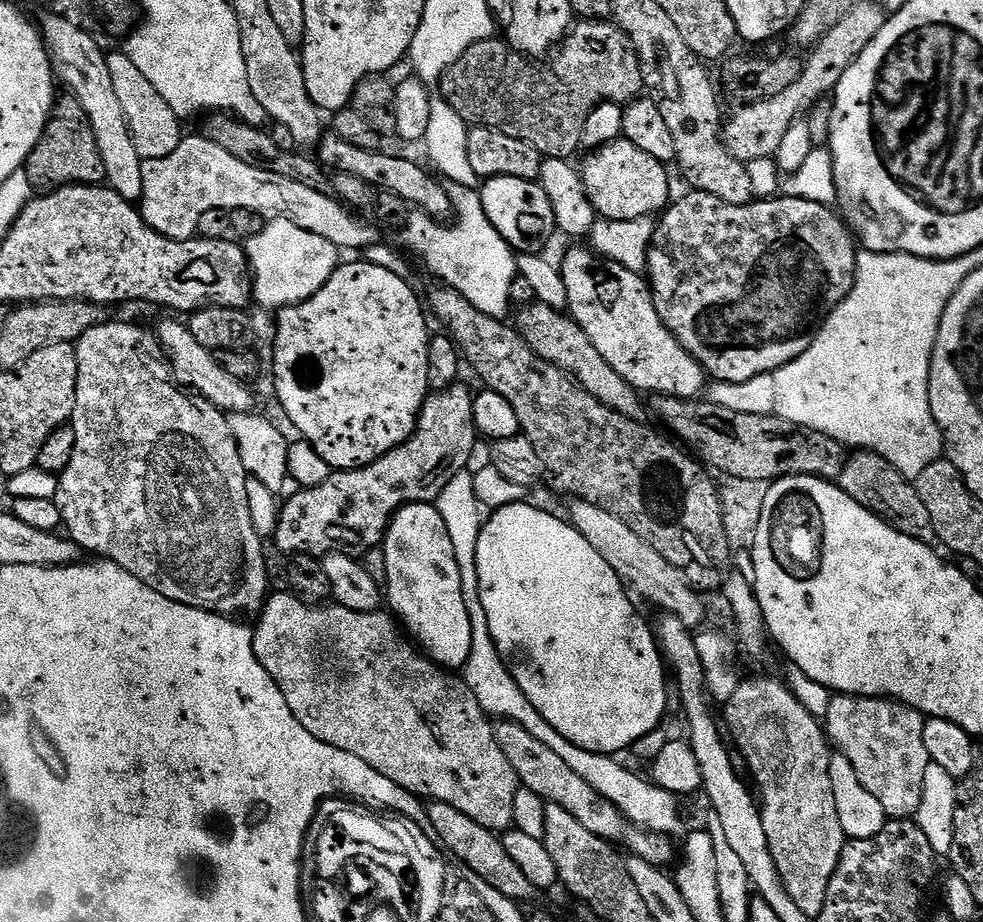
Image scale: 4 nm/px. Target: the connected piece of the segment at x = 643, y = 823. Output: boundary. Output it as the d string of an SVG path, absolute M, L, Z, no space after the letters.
M485 466L480 468L471 476L471 471L460 472L454 478L450 478L446 490L435 500L435 506L442 514L442 522L446 522L446 531L450 534L450 542L454 545L454 558L458 558L458 574L462 574L462 598L466 598L466 614L470 614L470 626L472 627L472 641L470 642L470 658L466 661L462 669L462 679L468 683L474 698L482 706L482 710L487 712L489 717L501 720L512 720L522 730L530 730L538 742L546 742L554 754L562 757L562 762L574 770L602 798L610 800L615 808L628 819L631 824L638 825L639 828L647 828L649 832L661 832L663 836L675 837L676 831L680 828L680 804L681 801L673 792L667 792L656 787L655 784L644 780L640 776L635 776L632 772L627 772L624 768L616 768L616 764L611 755L582 750L578 746L571 744L522 694L518 682L508 673L508 668L504 665L504 658L498 654L494 646L494 638L490 634L490 622L486 622L486 610L482 607L482 594L478 586L478 538L482 527L482 515L480 516L480 503L488 510L504 508L507 505L521 503L528 496L528 490L509 482L497 468Z

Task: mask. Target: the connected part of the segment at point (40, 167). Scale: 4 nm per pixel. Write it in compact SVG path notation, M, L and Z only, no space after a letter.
M57 95L52 117L22 170L26 178L30 178L30 186L36 194L57 192L67 184L100 186L105 183L106 166L102 162L102 154L98 154L98 138L94 138L94 126L90 126L90 118L76 96Z

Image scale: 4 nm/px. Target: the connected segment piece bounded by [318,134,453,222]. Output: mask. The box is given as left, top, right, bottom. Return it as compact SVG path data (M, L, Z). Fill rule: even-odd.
M328 134L318 145L318 159L325 169L333 173L354 174L355 177L362 178L362 182L370 182L374 189L398 194L398 198L405 200L409 206L416 207L417 204L418 207L424 208L422 212L425 217L447 221L453 215L453 207L445 185L427 167L424 169L422 165L415 164L404 156L391 156L384 151L367 152L358 146L350 146L350 142L338 138L335 134Z

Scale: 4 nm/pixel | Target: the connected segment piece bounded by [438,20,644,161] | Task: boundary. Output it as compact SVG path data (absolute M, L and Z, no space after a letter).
M580 20L573 23L555 56L553 64L530 62L529 57L515 52L503 39L483 40L470 46L466 54L462 54L462 58L446 70L438 85L439 95L454 106L454 114L461 116L470 126L498 130L498 134L530 142L541 157L549 160L571 161L572 155L581 151L586 118L590 118L592 111L603 103L631 104L644 92L644 79L630 38L612 22Z

